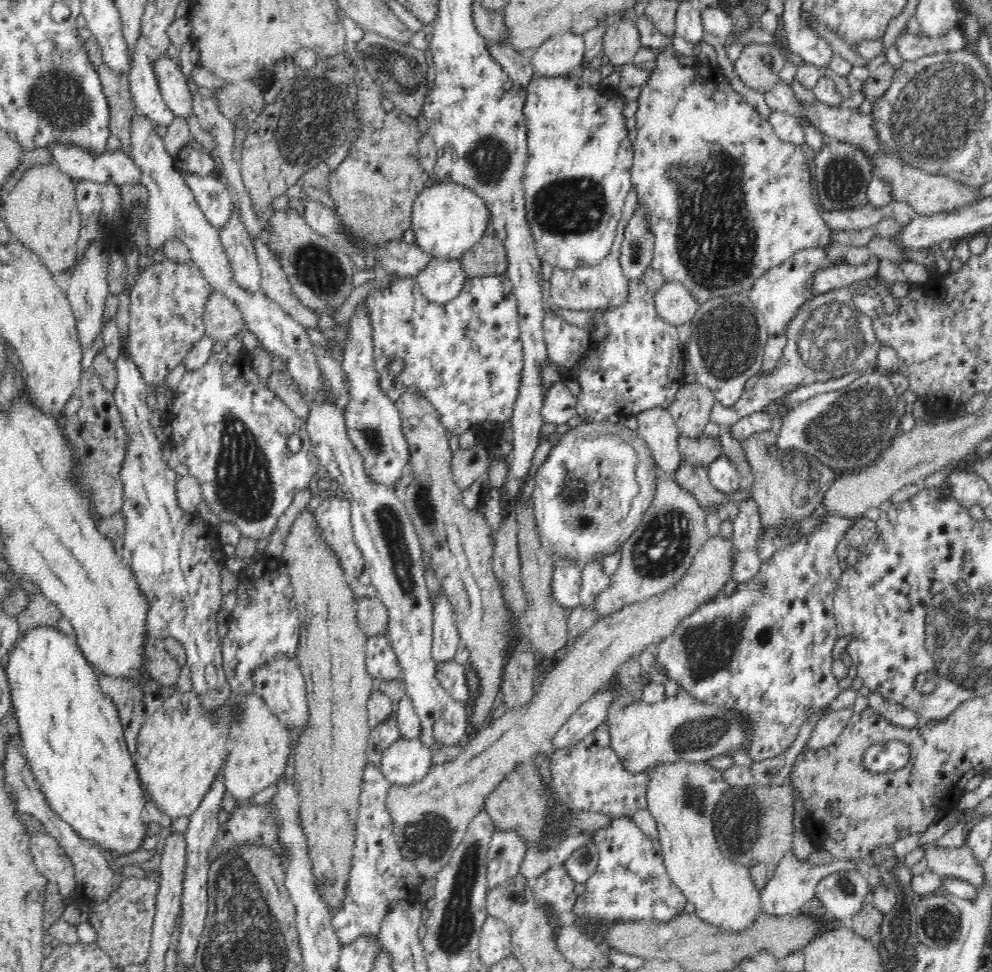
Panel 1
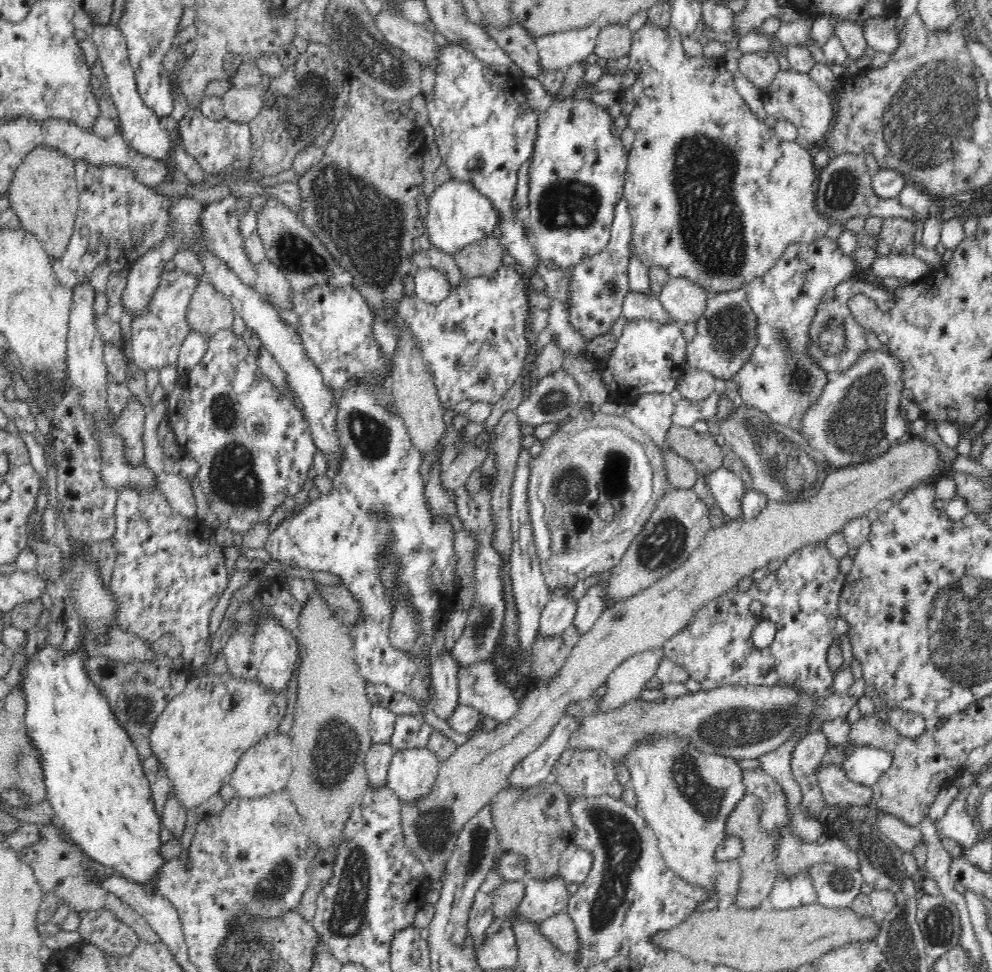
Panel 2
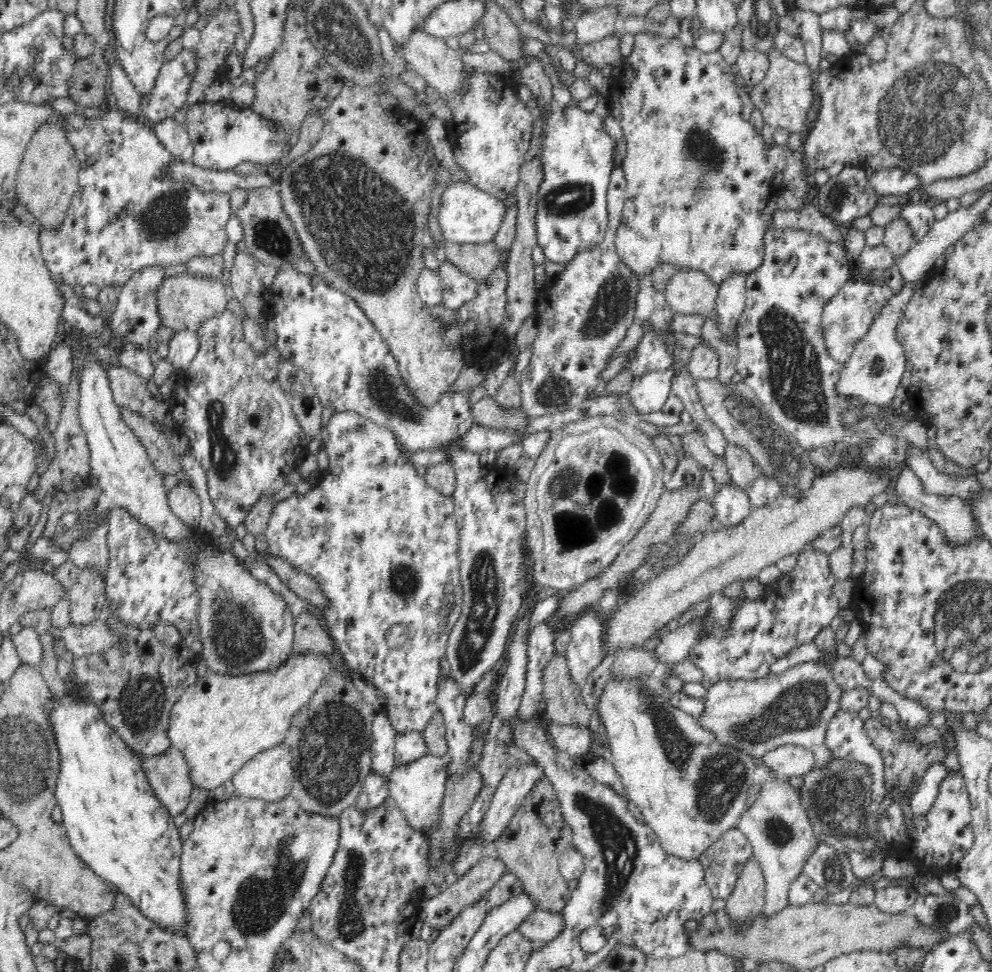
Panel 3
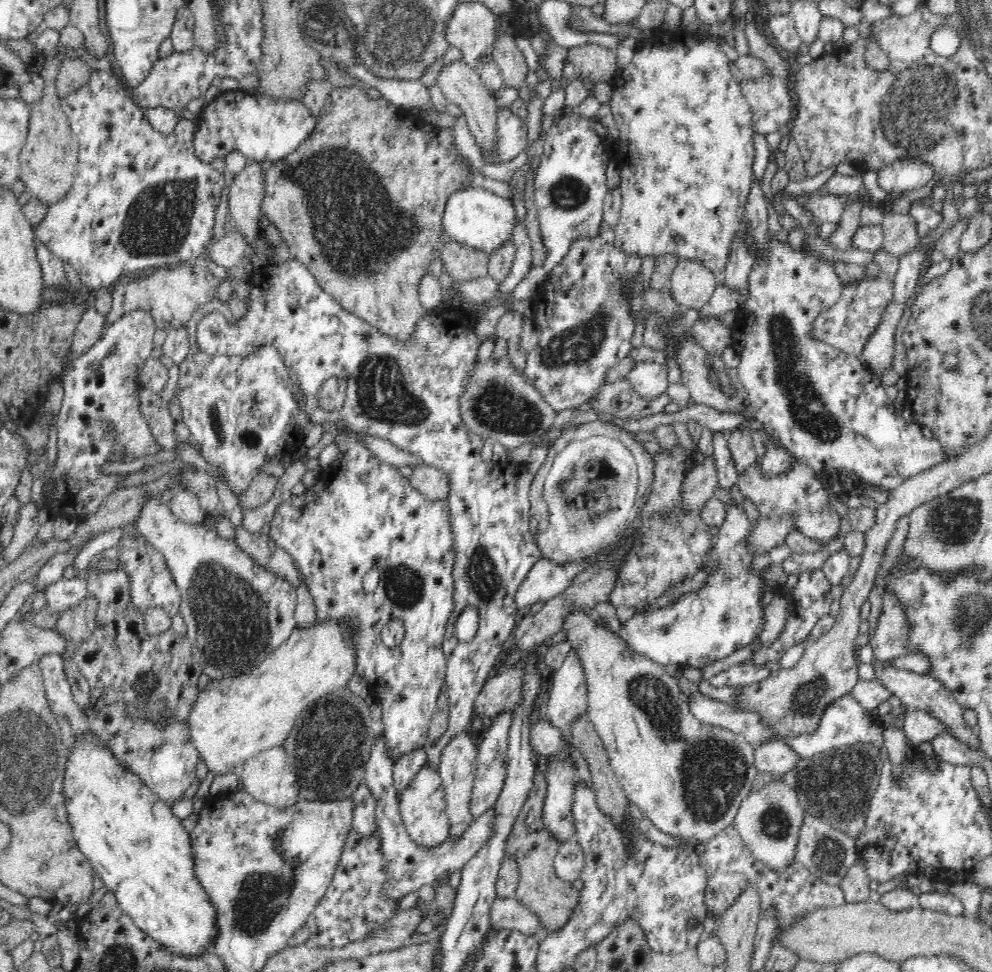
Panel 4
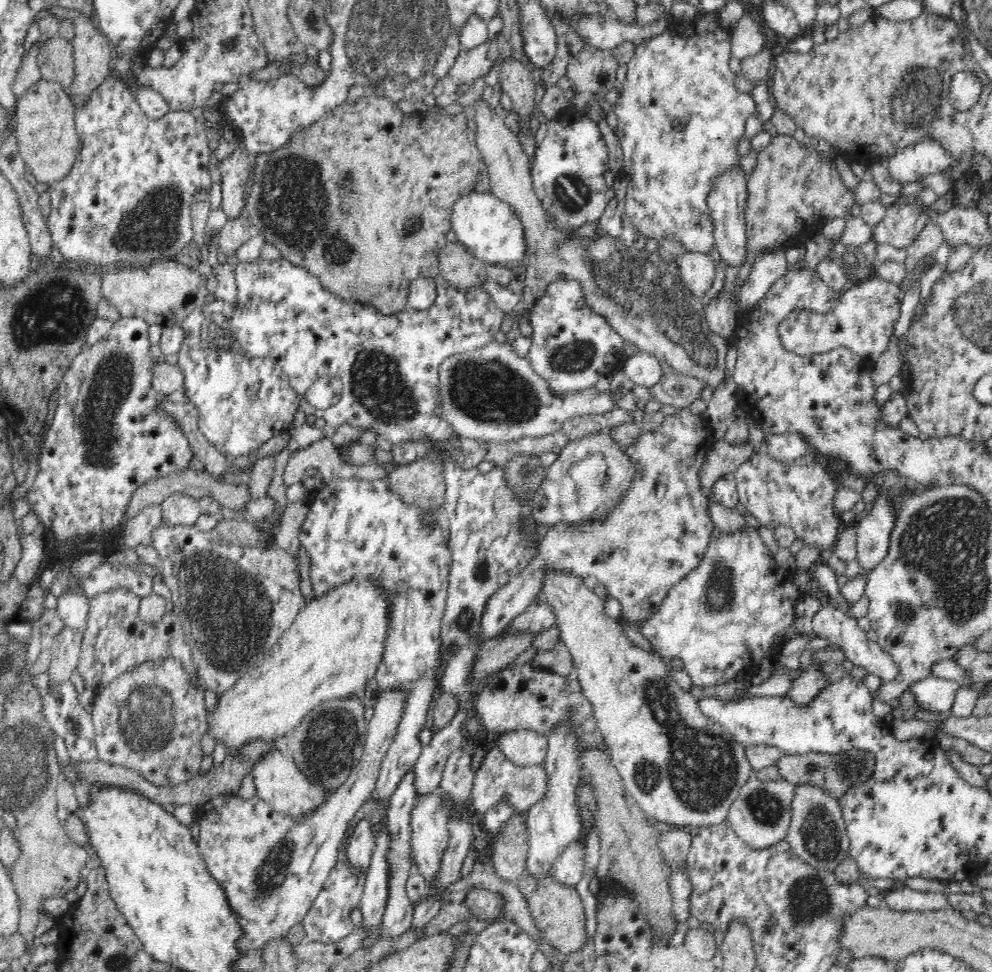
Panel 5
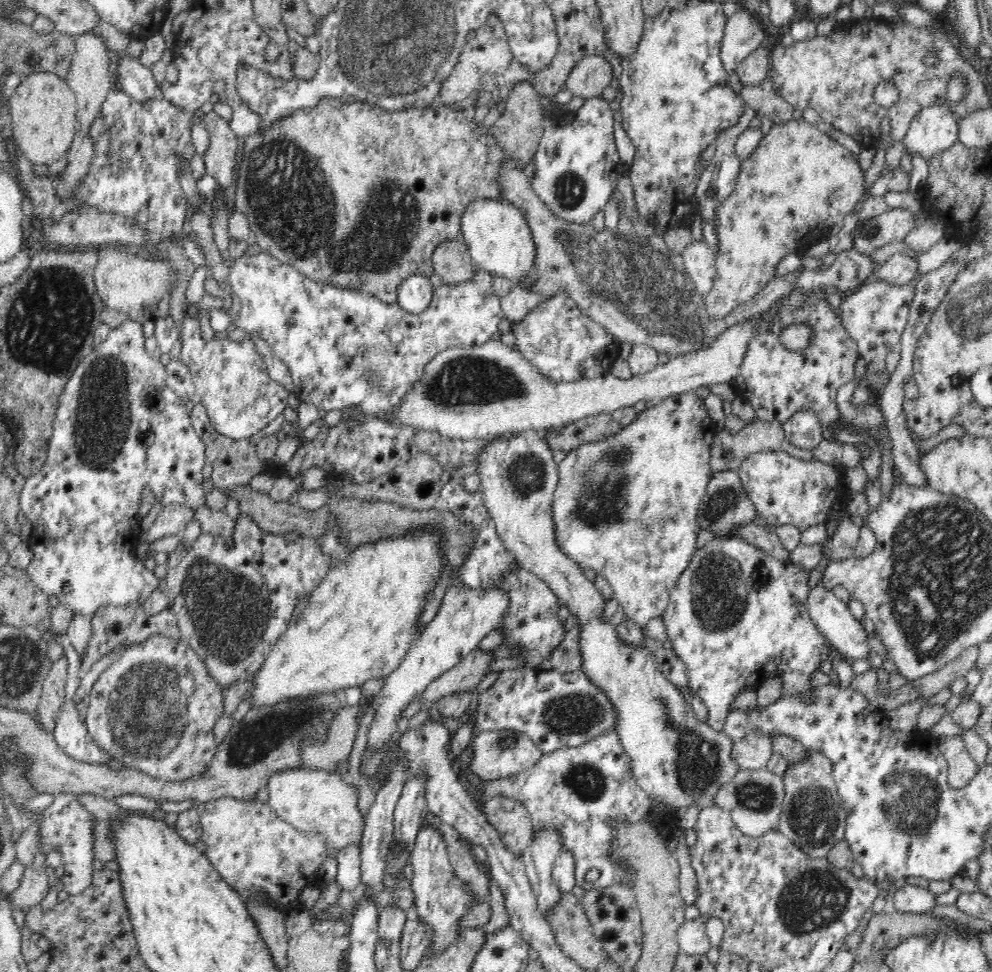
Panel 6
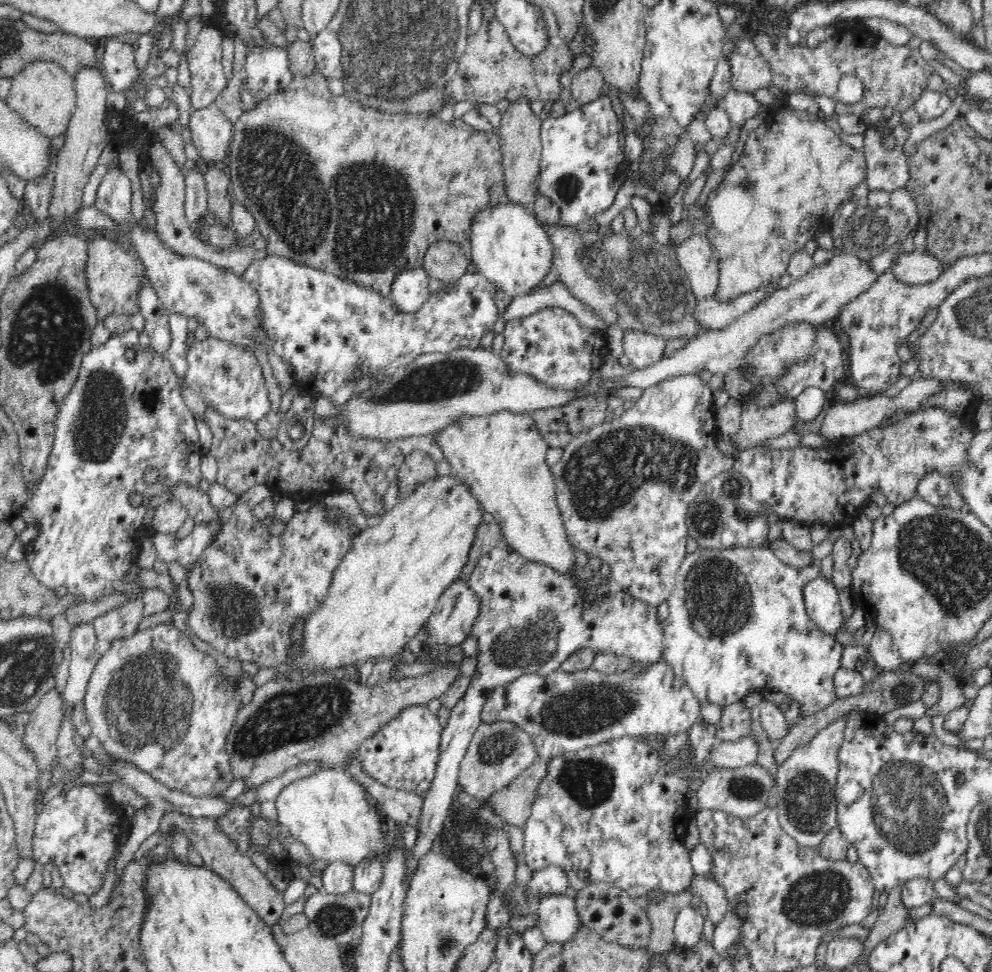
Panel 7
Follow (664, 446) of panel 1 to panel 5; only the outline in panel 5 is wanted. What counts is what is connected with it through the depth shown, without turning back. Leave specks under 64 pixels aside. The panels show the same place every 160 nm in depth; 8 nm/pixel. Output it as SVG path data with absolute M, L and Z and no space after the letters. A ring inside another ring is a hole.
M640 351L636 356L626 355L622 371L625 378L647 389L652 388L663 374L661 362L644 351Z

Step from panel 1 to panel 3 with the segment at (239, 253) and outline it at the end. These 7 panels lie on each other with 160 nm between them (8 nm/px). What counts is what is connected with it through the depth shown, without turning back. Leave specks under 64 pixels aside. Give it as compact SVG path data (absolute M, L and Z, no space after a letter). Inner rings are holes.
M109 94L106 104L100 107L100 109L102 110L103 117L99 119L85 119L81 115L64 115L64 129L66 130L70 144L74 147L75 155L80 161L79 188L76 190L76 194L74 194L72 200L70 200L70 206L66 210L66 218L64 218L62 226L58 230L38 229L41 253L43 254L43 259L47 264L52 279L58 282L58 285L64 285L66 283L66 285L75 289L81 289L88 284L94 284L99 289L107 286L123 287L124 284L129 282L132 276L138 274L144 268L158 266L164 269L172 265L184 264L187 260L194 257L218 255L220 252L223 252L228 242L226 224L228 224L228 219L232 213L230 195L227 192L202 190L194 186L191 182L180 182L179 180L175 180L175 178L171 178L171 176L163 176L165 168L172 161L176 161L177 158L174 158L174 155L160 142L152 124L145 118L125 114L123 110L120 110L114 105L113 99L111 99Z

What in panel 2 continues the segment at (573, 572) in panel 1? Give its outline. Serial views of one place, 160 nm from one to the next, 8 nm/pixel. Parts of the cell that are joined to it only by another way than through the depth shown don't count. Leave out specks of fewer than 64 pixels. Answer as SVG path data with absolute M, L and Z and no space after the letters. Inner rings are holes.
M570 587L551 590L548 602L540 617L538 632L546 636L558 636L573 624L577 611L577 600L568 597Z

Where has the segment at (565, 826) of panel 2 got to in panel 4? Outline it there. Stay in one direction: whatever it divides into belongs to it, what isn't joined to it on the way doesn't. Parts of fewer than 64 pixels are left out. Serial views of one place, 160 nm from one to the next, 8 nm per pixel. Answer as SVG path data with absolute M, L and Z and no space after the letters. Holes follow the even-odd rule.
M540 767L535 773L532 789L505 844L505 856L514 858L519 866L519 886L515 899L524 907L536 913L542 921L545 933L558 930L570 918L580 902L580 889L558 878L553 862L561 846L558 839L549 835L543 822L543 807L547 792L547 772Z

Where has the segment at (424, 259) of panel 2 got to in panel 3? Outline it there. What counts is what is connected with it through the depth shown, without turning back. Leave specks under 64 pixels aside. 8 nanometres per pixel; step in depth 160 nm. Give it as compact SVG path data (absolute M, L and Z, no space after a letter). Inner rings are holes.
M446 260L439 268L442 281L440 303L446 309L458 310L464 304L472 302L478 294L478 282L460 271Z

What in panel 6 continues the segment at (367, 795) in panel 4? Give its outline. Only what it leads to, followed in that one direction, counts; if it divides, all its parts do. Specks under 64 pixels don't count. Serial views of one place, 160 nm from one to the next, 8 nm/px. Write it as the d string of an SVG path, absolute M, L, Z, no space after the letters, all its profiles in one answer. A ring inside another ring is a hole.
M352 843L340 849L336 856L337 875L335 880L341 891L352 891L361 883L360 848L360 843Z

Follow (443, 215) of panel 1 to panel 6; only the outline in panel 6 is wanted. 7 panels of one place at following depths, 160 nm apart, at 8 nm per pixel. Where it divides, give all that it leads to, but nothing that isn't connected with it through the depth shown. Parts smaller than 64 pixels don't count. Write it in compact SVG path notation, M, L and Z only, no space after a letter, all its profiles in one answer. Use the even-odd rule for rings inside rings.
M479 198L470 202L465 208L460 224L464 242L467 244L469 255L472 257L472 262L476 263L477 269L486 271L492 276L506 278L515 284L516 287L522 286L522 281L530 274L530 270L534 266L536 250L536 245L524 213L504 198L501 201Z

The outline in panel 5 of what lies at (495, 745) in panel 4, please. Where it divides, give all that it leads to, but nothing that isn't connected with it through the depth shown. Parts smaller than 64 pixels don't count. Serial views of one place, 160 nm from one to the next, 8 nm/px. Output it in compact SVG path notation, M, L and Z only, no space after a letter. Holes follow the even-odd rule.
M497 746L488 751L482 766L475 772L473 781L472 795L472 812L485 814L492 809L496 803L510 802L513 808L520 813L526 812L541 800L544 800L544 792L548 790L548 776L545 764L535 766L518 767L510 763Z

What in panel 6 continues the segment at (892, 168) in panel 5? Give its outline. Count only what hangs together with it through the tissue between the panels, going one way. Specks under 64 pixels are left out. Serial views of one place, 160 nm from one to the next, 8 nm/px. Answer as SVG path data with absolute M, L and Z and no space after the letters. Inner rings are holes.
M936 104L926 106L915 115L905 134L904 144L908 154L918 154L927 161L928 158L948 150L958 140L958 125L956 125L955 118L948 105Z

